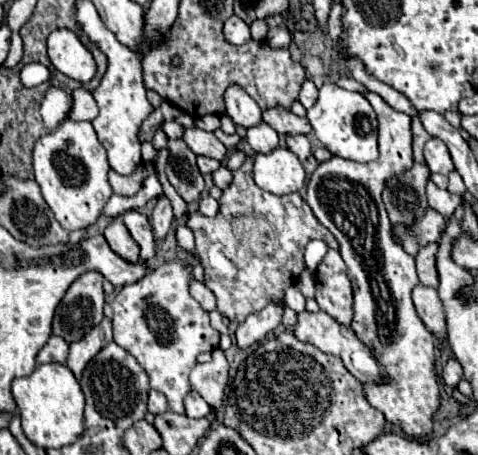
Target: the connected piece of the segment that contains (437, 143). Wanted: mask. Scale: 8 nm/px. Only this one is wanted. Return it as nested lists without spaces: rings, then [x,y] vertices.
[[[431,138],[425,144],[425,162],[431,168],[431,172],[439,172],[439,174],[449,174],[455,170],[453,160],[449,156],[449,150],[445,146],[443,140],[439,138]]]

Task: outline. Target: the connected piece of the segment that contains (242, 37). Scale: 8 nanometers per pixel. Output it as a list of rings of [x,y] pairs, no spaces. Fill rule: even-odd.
[[[231,16],[225,26],[223,26],[223,34],[225,40],[231,44],[245,44],[247,40],[251,40],[251,32],[249,32],[249,24],[245,24],[239,16]]]

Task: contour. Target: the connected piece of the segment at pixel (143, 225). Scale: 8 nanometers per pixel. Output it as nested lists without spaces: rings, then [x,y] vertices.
[[[127,210],[123,214],[123,222],[127,226],[127,230],[131,232],[133,240],[141,246],[141,258],[149,260],[155,254],[155,240],[153,240],[153,228],[147,220],[145,214],[137,212],[137,210]]]

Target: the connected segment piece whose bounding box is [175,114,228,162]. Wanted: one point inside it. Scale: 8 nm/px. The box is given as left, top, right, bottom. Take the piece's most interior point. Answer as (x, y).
(201, 142)

